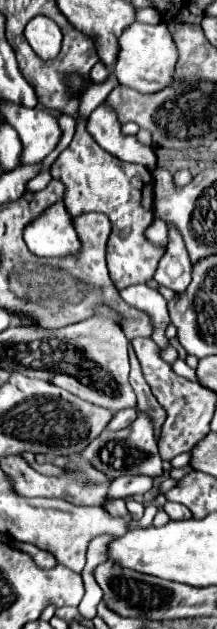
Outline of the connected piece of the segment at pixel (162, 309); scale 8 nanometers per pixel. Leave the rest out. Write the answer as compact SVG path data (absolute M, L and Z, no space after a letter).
M138 284L138 286L124 288L120 294L122 294L122 298L128 304L132 304L134 308L140 308L140 310L144 310L144 312L148 312L152 316L152 322L154 322L152 340L158 346L164 346L168 342L168 338L164 336L164 330L170 324L170 320L168 320L166 300L162 298L162 294L158 290L146 286L146 284Z

